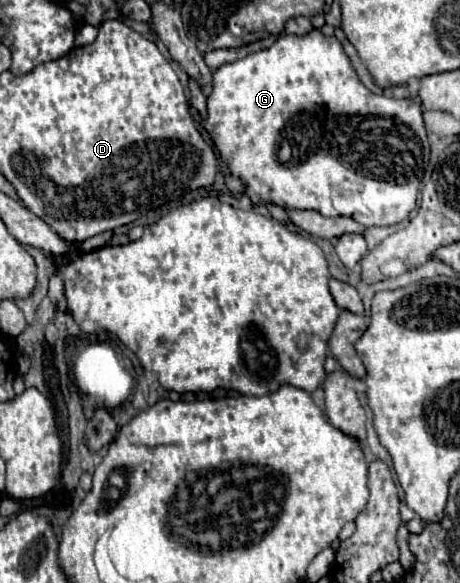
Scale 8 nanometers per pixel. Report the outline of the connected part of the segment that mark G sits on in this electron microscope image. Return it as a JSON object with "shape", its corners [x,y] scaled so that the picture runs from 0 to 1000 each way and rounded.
{"shape":[[[683,50],[678,57],[670,57],[670,60],[661,60],[661,63],[648,63],[648,60],[613,60],[587,84],[561,87],[561,91],[543,91],[543,94],[517,101],[513,108],[483,111],[483,115],[465,125],[465,156],[461,156],[457,166],[452,166],[452,204],[448,204],[443,218],[448,218],[448,225],[457,228],[465,249],[474,252],[483,273],[496,280],[504,300],[517,300],[517,304],[535,314],[535,334],[548,341],[548,348],[600,348],[600,352],[609,352],[609,355],[617,355],[617,358],[683,358],[683,362],[691,362],[691,365],[704,369],[704,372],[765,372],[765,376],[774,376],[778,383],[787,383],[787,386],[796,386],[796,389],[804,389],[804,386],[830,386],[830,389],[839,389],[839,386],[861,386],[861,383],[887,376],[887,369],[891,369],[891,365],[900,362],[900,355],[904,355],[909,317],[913,317],[917,290],[922,290],[922,280],[926,280],[922,269],[930,269],[930,238],[926,238],[926,221],[922,221],[922,208],[917,208],[917,184],[913,184],[900,170],[857,170],[857,166],[839,166],[839,163],[817,163],[817,160],[809,160],[809,156],[804,156],[800,149],[791,149],[791,142],[778,136],[774,118],[765,115],[761,98],[748,91],[739,70],[735,70],[730,63],[709,63],[709,60],[700,60],[691,50]]]}

